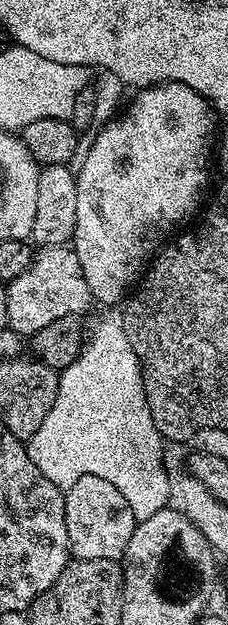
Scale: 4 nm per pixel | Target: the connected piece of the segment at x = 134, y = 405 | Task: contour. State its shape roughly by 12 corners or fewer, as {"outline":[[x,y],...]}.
{"outline":[[124,325],[60,371],[31,460],[166,509],[161,433]]}

